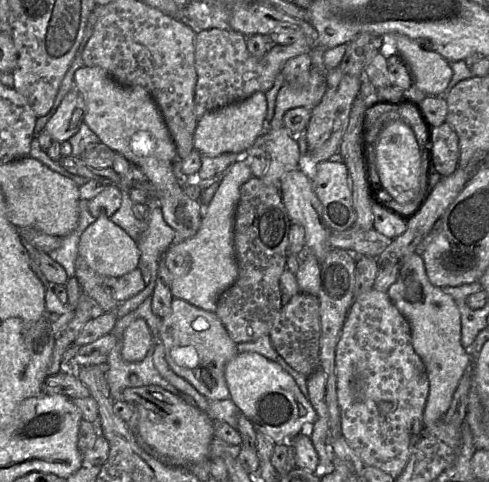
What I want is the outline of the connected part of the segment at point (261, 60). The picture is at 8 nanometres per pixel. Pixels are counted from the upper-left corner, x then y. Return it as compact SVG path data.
M221 29L198 31L195 37L197 82L194 107L197 121L209 111L246 99L256 92L265 94L273 87L286 61L311 50L308 44L273 44L265 55L256 57L247 48L247 37L238 32Z

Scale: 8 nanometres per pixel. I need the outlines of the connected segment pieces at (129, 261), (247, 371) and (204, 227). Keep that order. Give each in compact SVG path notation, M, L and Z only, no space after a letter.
M109 218L96 219L81 235L78 255L88 266L100 275L122 277L135 270L140 262L141 253L137 243Z
M238 352L225 367L225 379L230 398L259 432L277 444L288 444L303 429L309 429L317 419L317 412L302 393L295 380L279 364L255 352Z
M245 154L221 174L220 185L212 200L202 207L198 232L184 241L175 241L165 251L165 263L172 276L173 298L216 312L220 296L237 281L239 272L234 249L234 221L241 187L252 176Z

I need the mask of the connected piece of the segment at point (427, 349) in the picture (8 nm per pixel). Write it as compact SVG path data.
M415 252L405 257L397 280L390 286L387 294L409 322L413 348L426 367L429 395L424 409L423 423L424 428L427 428L448 410L470 363L470 356L461 342L460 314L454 300L441 288L430 283L423 258Z

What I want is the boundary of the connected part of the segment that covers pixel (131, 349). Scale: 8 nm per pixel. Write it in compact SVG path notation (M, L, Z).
M136 319L124 331L121 354L127 362L142 361L149 352L153 337L147 322Z

